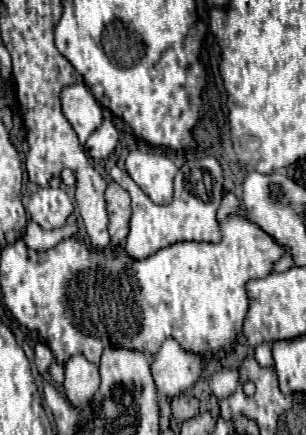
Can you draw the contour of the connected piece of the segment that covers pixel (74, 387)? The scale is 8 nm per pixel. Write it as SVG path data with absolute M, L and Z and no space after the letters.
M74 355L64 365L66 379L64 379L64 391L68 401L74 407L82 407L90 403L90 399L96 395L100 387L100 373L98 365L90 363L84 355Z

